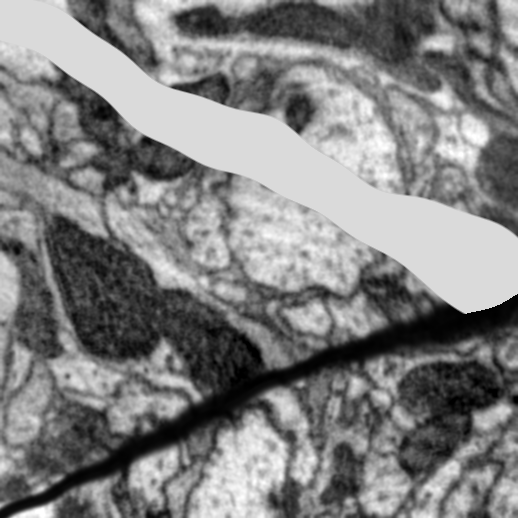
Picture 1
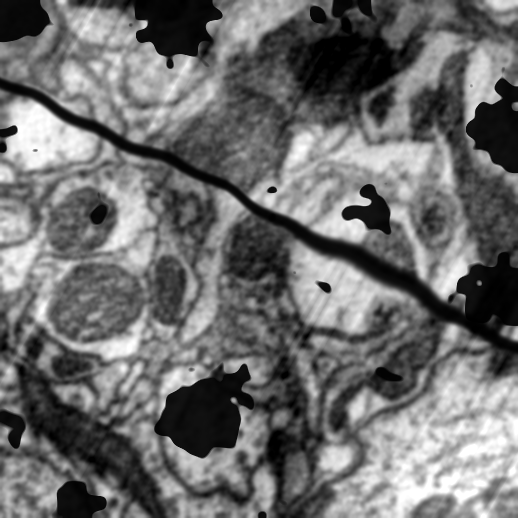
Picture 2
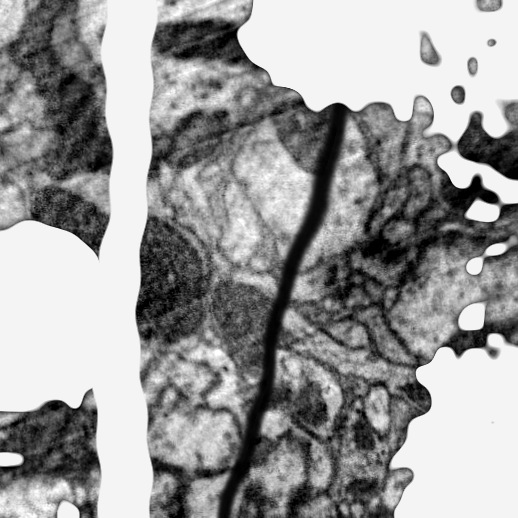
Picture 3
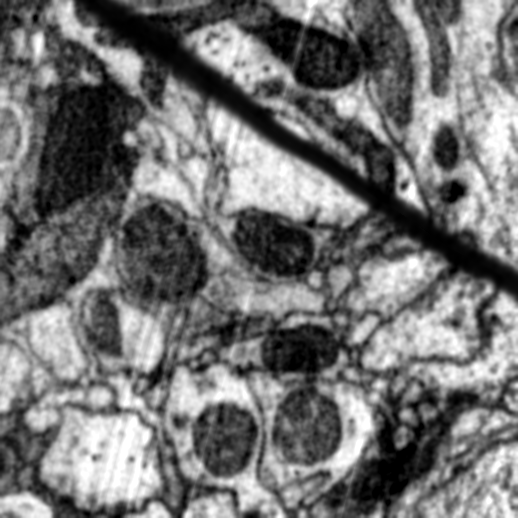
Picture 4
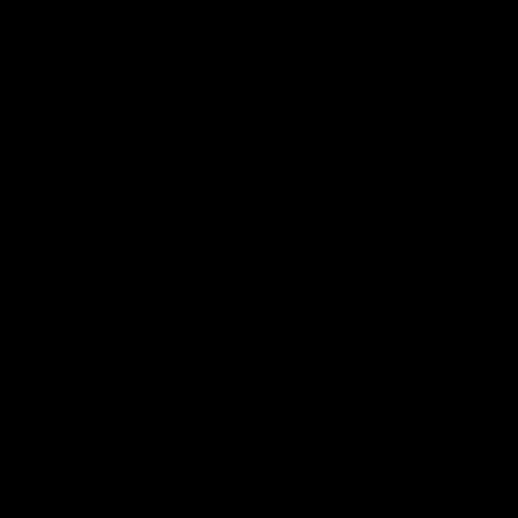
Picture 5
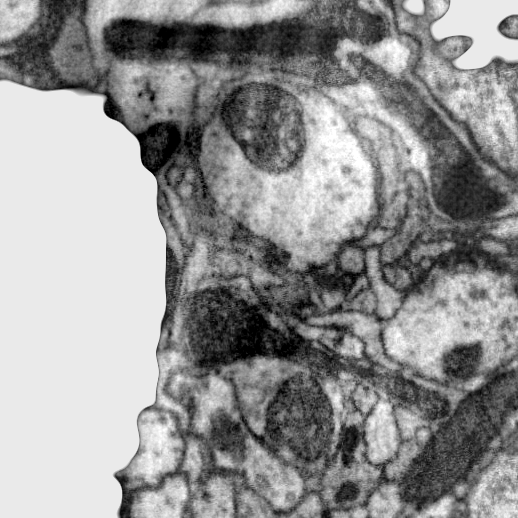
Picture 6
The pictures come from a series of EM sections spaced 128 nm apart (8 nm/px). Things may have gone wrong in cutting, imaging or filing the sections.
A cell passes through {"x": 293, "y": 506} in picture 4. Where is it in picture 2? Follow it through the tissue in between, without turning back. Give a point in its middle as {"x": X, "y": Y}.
{"x": 14, "y": 316}

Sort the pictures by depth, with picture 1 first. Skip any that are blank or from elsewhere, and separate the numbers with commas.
1, 3, 6, 2, 4

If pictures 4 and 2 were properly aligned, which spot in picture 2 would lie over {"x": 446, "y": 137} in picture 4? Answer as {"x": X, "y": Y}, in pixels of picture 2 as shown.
{"x": 425, "y": 429}

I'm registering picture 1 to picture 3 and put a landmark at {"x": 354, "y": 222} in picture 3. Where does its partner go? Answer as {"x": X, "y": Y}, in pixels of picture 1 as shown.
{"x": 359, "y": 267}

